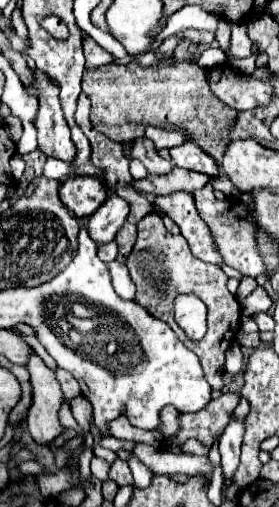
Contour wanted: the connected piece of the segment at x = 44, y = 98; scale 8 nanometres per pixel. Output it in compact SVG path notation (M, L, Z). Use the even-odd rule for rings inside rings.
M40 70L34 72L32 86L26 86L26 94L38 98L40 108L34 118L34 126L38 130L38 148L52 158L72 162L76 148L72 148L68 124L60 112L58 102L58 86L48 80Z

